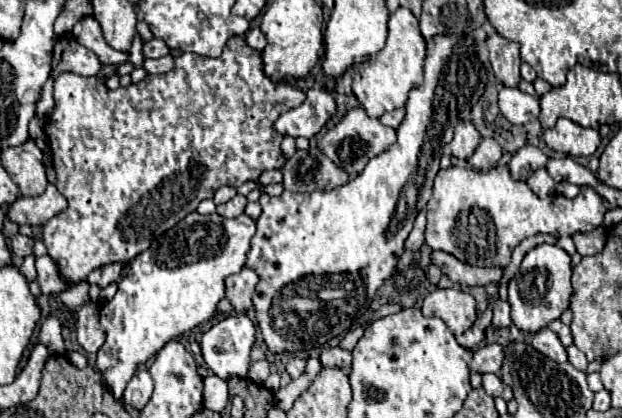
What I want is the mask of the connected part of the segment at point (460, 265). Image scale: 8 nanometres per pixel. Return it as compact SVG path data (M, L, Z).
M433 252L431 260L445 276L461 286L487 286L489 282L499 282L505 270L503 266L471 266L447 252Z

